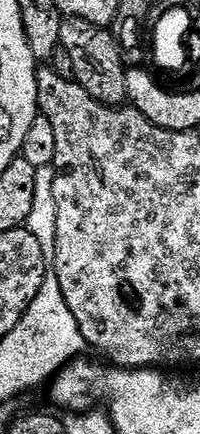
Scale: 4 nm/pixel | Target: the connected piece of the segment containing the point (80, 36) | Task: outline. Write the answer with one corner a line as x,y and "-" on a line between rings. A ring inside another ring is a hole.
62,18
61,46
71,55
74,65
73,79
83,90
91,93
95,101
105,103
109,107
119,107
126,102
126,56
118,43
118,36
110,28
91,25
91,21
82,19

